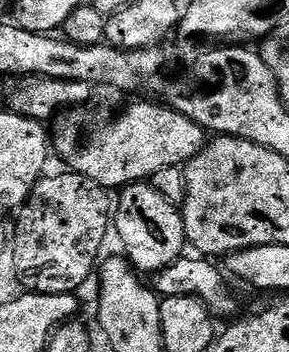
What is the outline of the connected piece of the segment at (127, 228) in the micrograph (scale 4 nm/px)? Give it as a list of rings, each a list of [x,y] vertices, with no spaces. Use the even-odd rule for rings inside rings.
[[[138,183],[126,185],[120,190],[118,199],[115,201],[115,233],[121,240],[124,256],[130,265],[142,275],[156,275],[162,273],[171,263],[178,261],[186,252],[187,242],[185,239],[185,219],[180,208],[177,209],[157,189],[152,189],[152,184]]]

